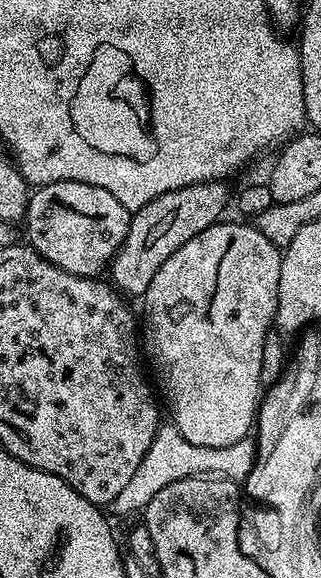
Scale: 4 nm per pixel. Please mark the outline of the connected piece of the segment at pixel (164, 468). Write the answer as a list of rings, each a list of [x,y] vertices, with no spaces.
[[[172,422],[160,423],[153,436],[153,444],[149,444],[149,452],[145,452],[145,460],[141,460],[137,472],[133,472],[133,480],[121,488],[121,493],[115,496],[107,507],[110,517],[138,515],[146,510],[149,500],[161,492],[161,488],[176,483],[177,480],[196,477],[220,477],[230,482],[244,483],[252,470],[257,455],[256,439],[248,436],[236,444],[226,445],[224,448],[202,447],[190,444],[181,435],[180,430]]]

